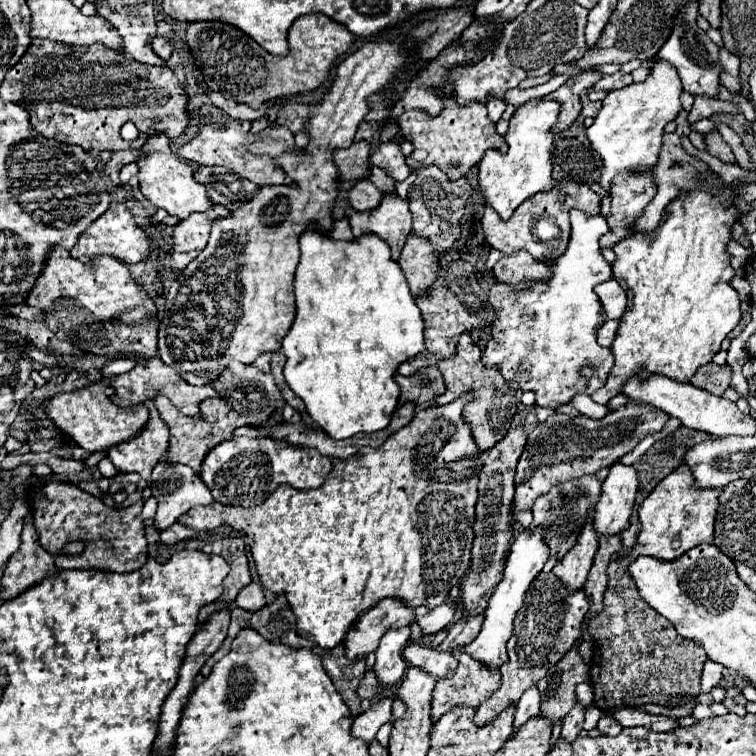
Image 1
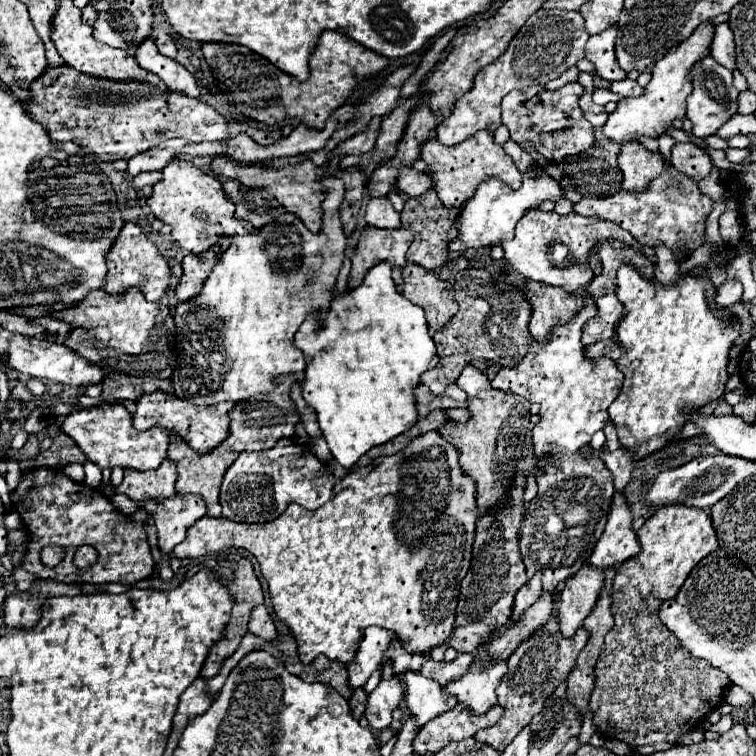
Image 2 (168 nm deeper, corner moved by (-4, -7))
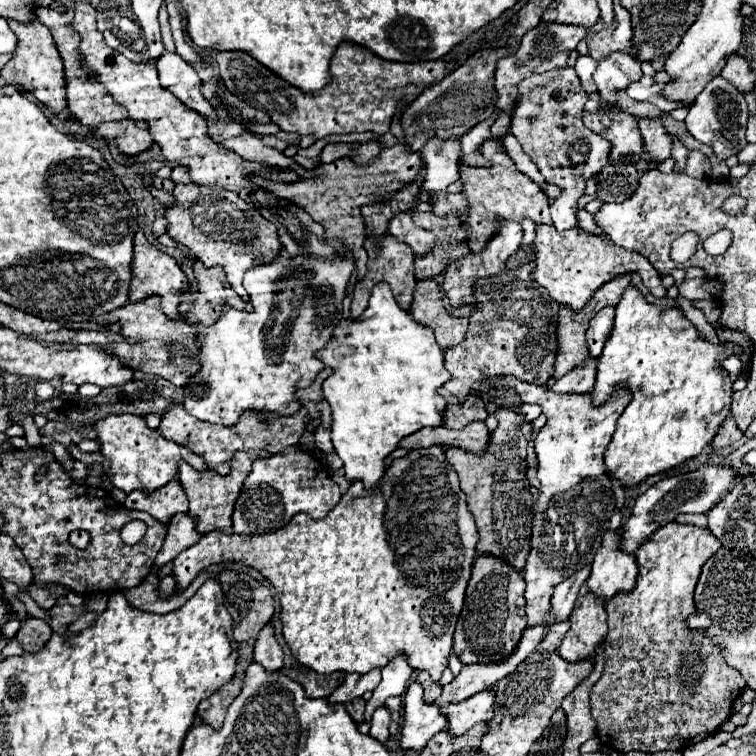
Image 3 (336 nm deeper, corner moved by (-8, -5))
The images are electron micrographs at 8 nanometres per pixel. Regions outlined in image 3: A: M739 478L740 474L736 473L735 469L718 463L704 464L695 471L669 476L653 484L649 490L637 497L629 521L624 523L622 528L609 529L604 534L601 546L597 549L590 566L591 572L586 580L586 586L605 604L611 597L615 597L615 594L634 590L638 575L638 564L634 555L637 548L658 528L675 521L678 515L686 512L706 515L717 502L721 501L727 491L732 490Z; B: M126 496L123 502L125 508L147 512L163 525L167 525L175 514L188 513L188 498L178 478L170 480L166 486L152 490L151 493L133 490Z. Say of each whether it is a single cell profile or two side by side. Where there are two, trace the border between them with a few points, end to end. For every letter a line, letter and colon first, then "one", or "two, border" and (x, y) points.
A: two, border (622, 528), (620, 546), (625, 551), (633, 553)
B: one

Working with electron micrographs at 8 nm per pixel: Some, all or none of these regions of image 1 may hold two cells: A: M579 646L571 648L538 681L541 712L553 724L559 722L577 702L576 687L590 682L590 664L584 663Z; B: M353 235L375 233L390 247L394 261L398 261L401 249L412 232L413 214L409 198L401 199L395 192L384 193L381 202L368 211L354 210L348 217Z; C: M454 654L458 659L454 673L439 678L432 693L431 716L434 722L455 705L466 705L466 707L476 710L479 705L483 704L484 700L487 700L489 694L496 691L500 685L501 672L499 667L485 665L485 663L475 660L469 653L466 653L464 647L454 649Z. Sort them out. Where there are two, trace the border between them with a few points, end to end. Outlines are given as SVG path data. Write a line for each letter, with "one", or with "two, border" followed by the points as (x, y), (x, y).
A: one
B: one
C: one

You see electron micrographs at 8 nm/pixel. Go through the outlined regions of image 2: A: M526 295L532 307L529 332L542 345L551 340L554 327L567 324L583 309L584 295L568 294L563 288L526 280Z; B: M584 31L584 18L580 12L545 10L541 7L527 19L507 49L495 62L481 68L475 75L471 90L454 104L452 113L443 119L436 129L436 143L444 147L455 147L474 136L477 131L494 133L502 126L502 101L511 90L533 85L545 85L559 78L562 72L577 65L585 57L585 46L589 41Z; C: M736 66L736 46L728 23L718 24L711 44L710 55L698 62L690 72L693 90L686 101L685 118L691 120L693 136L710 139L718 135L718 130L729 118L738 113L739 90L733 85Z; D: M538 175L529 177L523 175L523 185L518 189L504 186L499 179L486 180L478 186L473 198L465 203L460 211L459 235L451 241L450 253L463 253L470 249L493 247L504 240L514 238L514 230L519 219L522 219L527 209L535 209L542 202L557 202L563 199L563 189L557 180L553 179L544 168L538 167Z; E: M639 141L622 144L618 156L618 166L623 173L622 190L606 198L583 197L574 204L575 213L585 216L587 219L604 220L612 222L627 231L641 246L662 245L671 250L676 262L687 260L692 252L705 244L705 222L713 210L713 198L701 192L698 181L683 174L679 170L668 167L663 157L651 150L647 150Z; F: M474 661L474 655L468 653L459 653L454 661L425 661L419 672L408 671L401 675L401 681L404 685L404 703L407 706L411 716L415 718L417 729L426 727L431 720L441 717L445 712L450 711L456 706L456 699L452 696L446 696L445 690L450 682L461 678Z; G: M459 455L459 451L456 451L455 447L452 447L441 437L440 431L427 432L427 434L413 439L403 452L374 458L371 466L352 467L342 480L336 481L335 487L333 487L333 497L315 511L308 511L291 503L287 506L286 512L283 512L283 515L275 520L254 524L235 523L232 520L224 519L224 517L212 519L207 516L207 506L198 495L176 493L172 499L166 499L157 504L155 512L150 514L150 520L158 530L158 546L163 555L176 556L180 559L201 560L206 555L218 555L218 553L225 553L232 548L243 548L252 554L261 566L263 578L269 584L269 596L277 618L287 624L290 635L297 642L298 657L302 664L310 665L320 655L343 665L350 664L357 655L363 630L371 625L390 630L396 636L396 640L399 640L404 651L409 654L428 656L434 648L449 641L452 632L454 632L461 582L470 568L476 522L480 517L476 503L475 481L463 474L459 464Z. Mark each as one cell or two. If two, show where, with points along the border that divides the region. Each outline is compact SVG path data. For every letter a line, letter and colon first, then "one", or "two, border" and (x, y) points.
A: one
B: one
C: two, border (710, 54), (718, 63), (732, 73)
D: one
E: two, border (668, 167), (643, 189), (622, 189)
F: two, border (420, 673), (434, 679), (445, 689)
G: two, border (206, 515), (203, 515), (186, 532), (185, 538), (172, 550), (172, 555)

